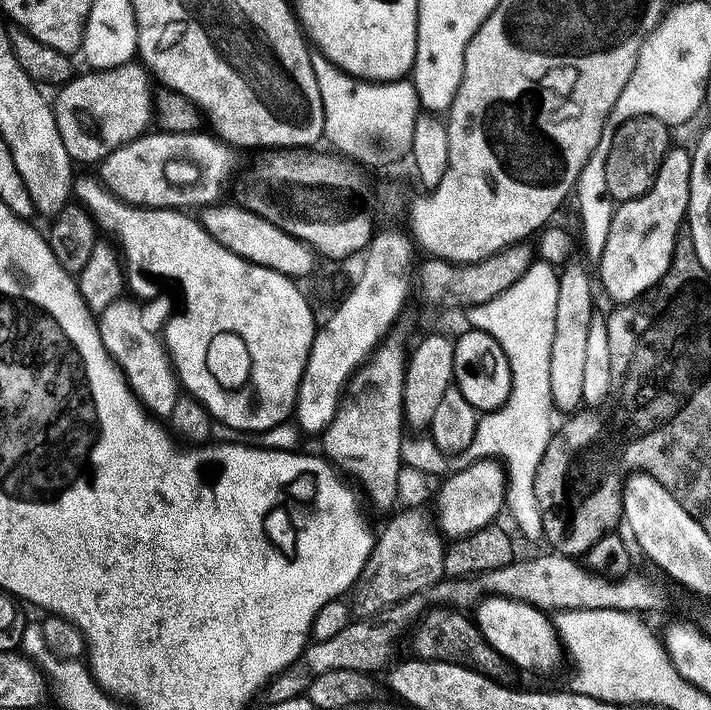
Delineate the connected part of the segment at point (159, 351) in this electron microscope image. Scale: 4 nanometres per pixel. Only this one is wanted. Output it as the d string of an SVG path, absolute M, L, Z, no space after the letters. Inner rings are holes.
M122 298L114 302L110 310L99 313L98 323L106 350L124 372L141 404L155 417L169 418L182 397L182 385L176 377L172 358L168 355L168 345L162 335L172 318L174 304L160 299L140 303L132 298Z

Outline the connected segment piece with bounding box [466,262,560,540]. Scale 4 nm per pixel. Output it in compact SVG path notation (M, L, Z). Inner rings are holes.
M543 262L533 263L532 267L506 294L494 298L494 302L486 302L477 308L467 309L466 316L473 329L478 332L490 334L506 350L506 358L510 362L512 371L512 393L506 402L496 412L481 415L478 434L469 446L467 455L473 461L498 460L508 473L508 498L506 501L507 515L512 515L514 523L520 527L520 532L530 539L541 539L544 536L544 515L540 513L538 498L534 498L534 478L538 478L538 466L542 466L542 454L550 446L554 435L552 428L552 414L557 411L552 400L550 386L550 360L554 349L555 319L558 315L558 294L560 277L557 269L551 264Z

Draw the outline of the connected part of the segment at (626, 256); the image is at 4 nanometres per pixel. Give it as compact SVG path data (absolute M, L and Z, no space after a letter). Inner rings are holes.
M679 146L669 149L651 190L642 198L634 198L615 209L605 256L598 262L604 292L613 300L613 305L642 300L671 270L676 243L688 219L692 168L689 149Z

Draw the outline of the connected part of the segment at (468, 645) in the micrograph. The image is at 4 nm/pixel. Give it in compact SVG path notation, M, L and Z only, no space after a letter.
M436 606L425 612L411 633L411 640L411 655L418 660L461 664L463 668L472 668L493 678L499 677L499 672L506 668L506 661L488 645L475 619L463 611L447 606Z

